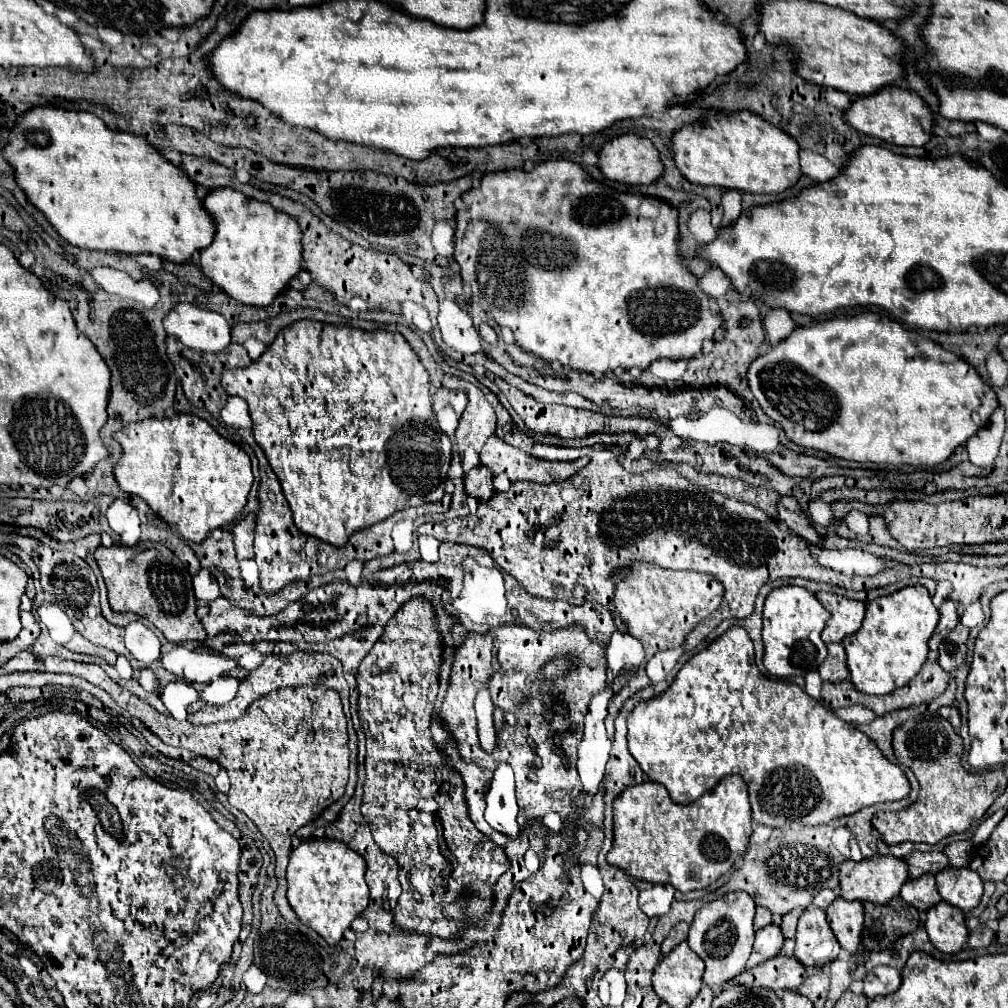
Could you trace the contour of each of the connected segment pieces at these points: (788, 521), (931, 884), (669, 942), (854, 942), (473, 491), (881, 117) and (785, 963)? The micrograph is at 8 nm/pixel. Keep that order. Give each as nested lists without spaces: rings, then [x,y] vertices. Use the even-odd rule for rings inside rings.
[[[781,497],[779,501],[779,519],[801,539],[805,539],[811,545],[821,545],[823,537],[815,531],[811,521],[807,519],[805,511],[793,497]]]
[[[921,875],[917,879],[909,879],[901,887],[901,897],[905,903],[913,905],[917,911],[931,909],[935,903],[941,901],[935,887],[935,875]]]
[[[677,923],[677,925],[669,931],[667,939],[663,941],[661,953],[667,955],[667,953],[671,953],[681,941],[687,941],[687,933],[689,933],[689,925],[687,925],[687,923]]]
[[[837,897],[827,907],[827,921],[841,943],[841,949],[855,953],[863,941],[863,903]]]
[[[477,465],[469,473],[465,473],[465,491],[479,501],[489,501],[493,495],[491,479],[493,473],[489,473],[489,469],[485,469],[483,465]]]
[[[885,85],[873,95],[857,97],[845,111],[843,111],[845,121],[855,127],[857,131],[877,137],[881,141],[889,141],[895,145],[915,145],[921,147],[931,139],[933,131],[933,117],[929,107],[921,101],[917,93],[911,89],[905,89],[901,85]]]
[[[777,955],[751,971],[743,971],[735,981],[741,985],[769,989],[797,989],[807,979],[807,967],[793,955]]]

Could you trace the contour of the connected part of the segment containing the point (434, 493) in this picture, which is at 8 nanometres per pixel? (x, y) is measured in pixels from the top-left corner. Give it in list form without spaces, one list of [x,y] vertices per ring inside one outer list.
[[[303,319],[303,321],[297,321],[285,327],[281,333],[277,333],[275,341],[267,347],[267,351],[257,361],[253,361],[249,367],[225,371],[221,377],[221,385],[227,391],[227,395],[237,395],[247,401],[249,415],[253,419],[253,437],[257,445],[263,449],[271,469],[279,477],[283,495],[289,501],[297,529],[301,529],[305,535],[317,537],[335,547],[343,547],[355,531],[367,529],[401,509],[441,501],[445,493],[443,487],[447,481],[447,471],[449,471],[449,461],[451,461],[451,441],[439,429],[435,413],[431,409],[429,375],[425,367],[421,365],[419,357],[415,355],[415,351],[409,347],[409,343],[399,333],[361,331],[361,329],[347,327],[347,325],[331,325],[331,323]]]

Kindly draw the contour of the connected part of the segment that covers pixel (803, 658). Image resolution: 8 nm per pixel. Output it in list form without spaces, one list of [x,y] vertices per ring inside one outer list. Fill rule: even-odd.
[[[791,585],[773,589],[765,599],[765,611],[763,611],[765,669],[777,679],[817,671],[827,657],[827,645],[821,639],[821,631],[825,629],[829,619],[831,619],[829,611],[817,601],[817,597],[811,591]]]

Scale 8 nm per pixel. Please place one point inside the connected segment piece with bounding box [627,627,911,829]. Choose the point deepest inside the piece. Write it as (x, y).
(802, 764)

